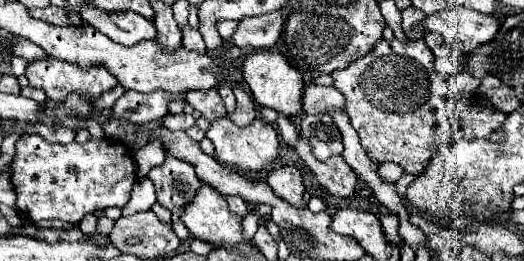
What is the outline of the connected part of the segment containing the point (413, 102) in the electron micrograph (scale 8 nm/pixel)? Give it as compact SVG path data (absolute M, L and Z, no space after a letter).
M380 39L368 55L354 61L348 69L334 71L332 79L334 87L346 99L344 111L348 113L352 127L360 135L360 145L364 147L366 155L374 163L398 163L404 169L404 175L420 175L440 145L448 145L458 139L486 137L494 133L494 129L500 129L508 117L508 113L498 111L492 103L482 101L484 95L480 91L480 81L476 77L469 74L457 73L446 76L436 73L434 55L422 39L408 43L400 43L398 39Z

